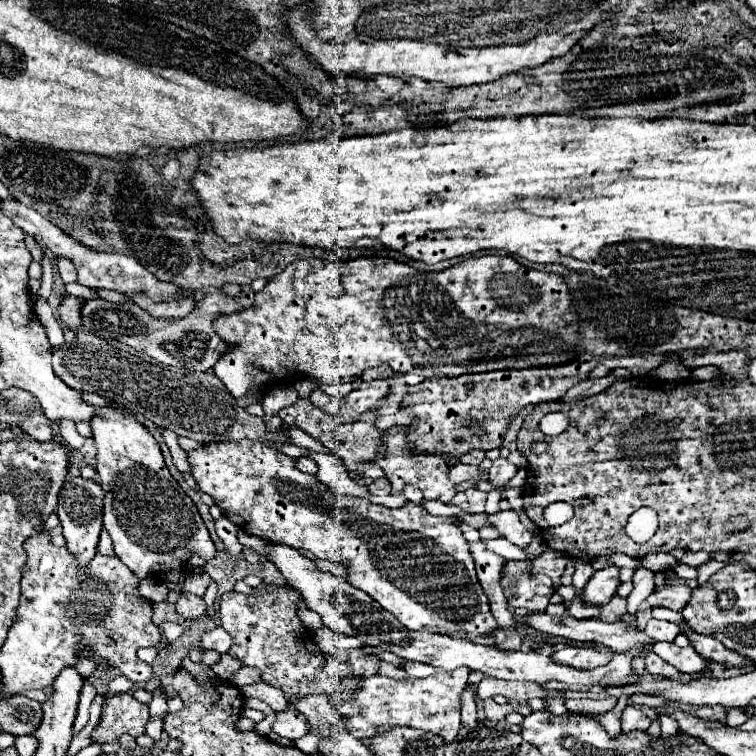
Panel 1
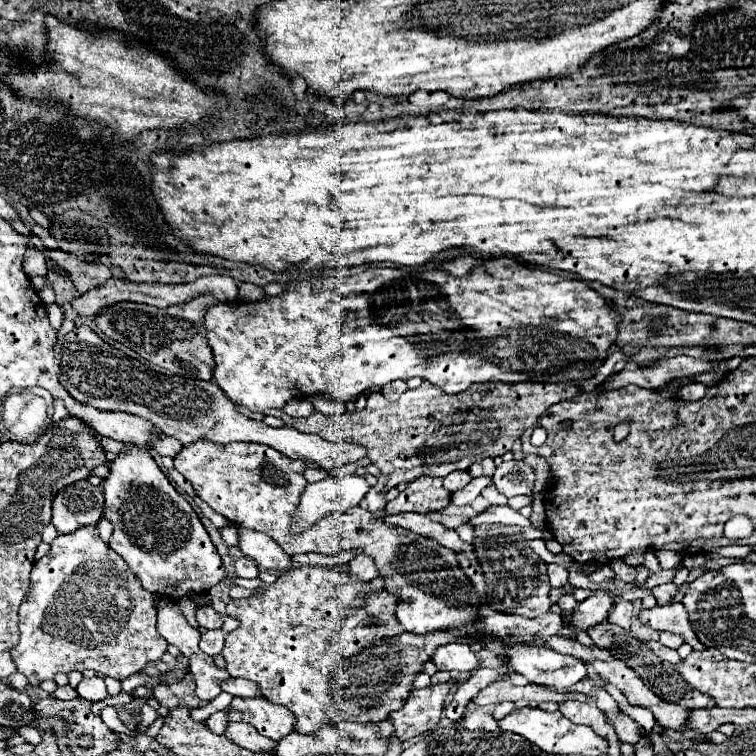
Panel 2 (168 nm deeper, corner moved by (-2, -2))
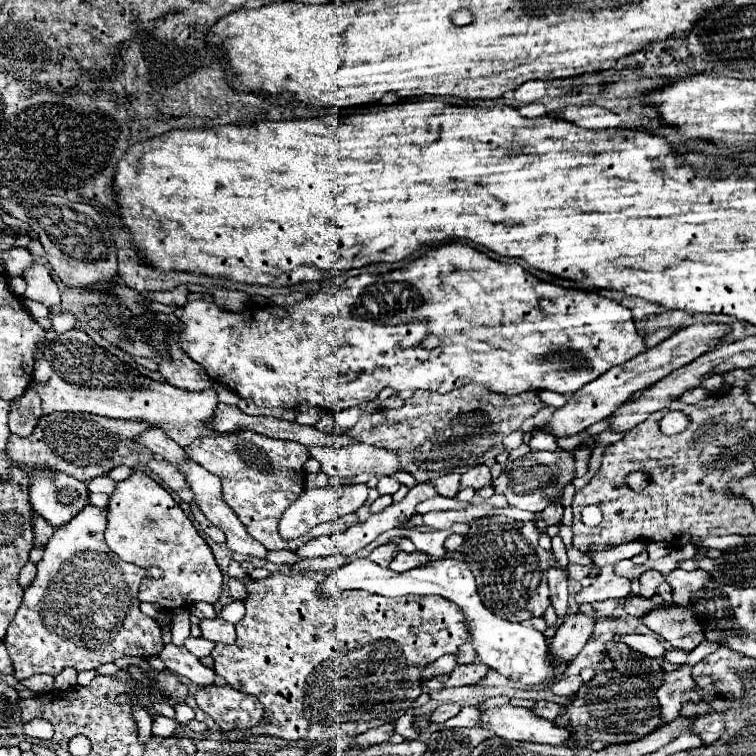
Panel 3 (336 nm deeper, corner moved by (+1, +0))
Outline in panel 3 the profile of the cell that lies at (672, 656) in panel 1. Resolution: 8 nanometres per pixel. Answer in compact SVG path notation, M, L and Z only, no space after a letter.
M626 635L624 643L630 645L634 651L648 655L648 657L664 657L666 649L654 635Z

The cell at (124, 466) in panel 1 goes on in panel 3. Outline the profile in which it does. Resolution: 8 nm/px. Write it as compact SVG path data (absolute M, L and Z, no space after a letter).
M134 469L128 479L116 483L116 491L110 495L108 503L106 543L126 563L142 569L156 565L164 571L160 579L146 577L140 583L140 601L160 603L164 609L174 611L196 601L214 603L220 597L222 573L214 561L212 549L174 497L144 471Z

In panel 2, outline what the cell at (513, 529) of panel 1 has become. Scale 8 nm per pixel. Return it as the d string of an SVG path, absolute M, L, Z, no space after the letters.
M547 564L547 573L549 573L549 581L553 587L563 587L567 583L567 569L559 567L559 565Z

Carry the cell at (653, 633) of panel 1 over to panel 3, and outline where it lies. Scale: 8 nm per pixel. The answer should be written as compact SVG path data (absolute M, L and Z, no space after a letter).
M680 607L654 609L652 615L644 619L644 625L664 637L676 649L692 651L704 641L700 625L696 625L696 621L692 621L692 617L688 617L688 613L684 613Z

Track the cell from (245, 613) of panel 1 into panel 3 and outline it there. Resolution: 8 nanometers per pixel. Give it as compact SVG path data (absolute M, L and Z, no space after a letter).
M236 561L230 563L228 569L230 579L238 579L244 581L246 585L246 615L240 623L236 623L236 641L232 645L224 645L224 643L216 643L216 647L212 649L212 657L214 657L214 671L236 691L242 693L250 693L250 695L262 695L262 703L266 707L266 715L264 715L264 725L260 725L260 729L250 729L250 731L230 731L224 733L224 737L228 739L246 739L246 737L254 737L254 735L276 735L288 741L328 741L328 739L336 739L336 737L344 737L344 735L358 735L364 733L366 729L372 727L380 727L384 723L392 723L398 717L402 717L406 713L406 709L412 707L412 693L420 693L420 689L412 691L410 685L412 681L418 683L422 671L428 667L428 663L436 661L442 655L456 655L458 663L472 663L476 657L476 651L472 647L472 637L470 631L466 629L466 617L464 611L454 605L448 599L436 597L436 595L408 595L408 597L396 597L396 599L388 599L384 595L368 595L366 591L346 591L342 593L338 599L334 597L324 597L322 593L318 593L318 585L324 583L324 579L328 579L328 573L322 571L292 571L292 573L272 573L266 579L252 579L248 573L244 573L240 569L240 565Z

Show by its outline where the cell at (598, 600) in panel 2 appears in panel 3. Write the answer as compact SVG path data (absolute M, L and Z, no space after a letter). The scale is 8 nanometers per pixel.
M568 613L550 643L552 653L556 653L560 661L570 663L594 633L594 625L596 619L592 613Z

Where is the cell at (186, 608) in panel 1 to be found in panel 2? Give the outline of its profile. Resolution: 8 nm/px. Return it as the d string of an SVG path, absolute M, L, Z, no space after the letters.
M199 607L197 621L203 629L221 629L223 627L223 619L215 613L213 607Z

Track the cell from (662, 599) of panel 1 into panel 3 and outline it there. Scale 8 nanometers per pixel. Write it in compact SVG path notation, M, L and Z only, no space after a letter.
M646 571L646 573L642 573L640 575L640 585L642 585L640 595L652 597L660 583L664 583L664 575L660 571Z

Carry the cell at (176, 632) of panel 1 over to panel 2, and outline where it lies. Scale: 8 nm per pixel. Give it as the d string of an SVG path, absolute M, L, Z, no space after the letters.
M145 703L141 708L141 721L137 725L137 732L143 733L155 721L157 712L150 705Z

